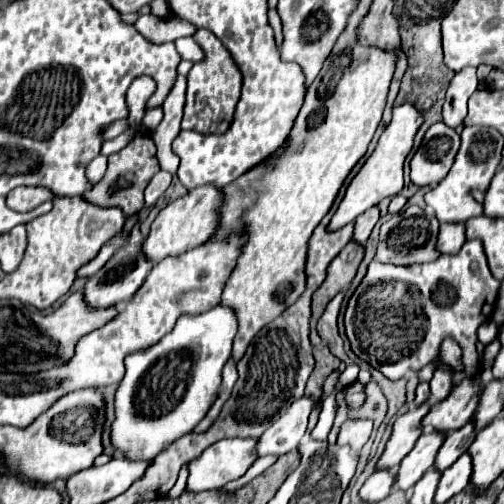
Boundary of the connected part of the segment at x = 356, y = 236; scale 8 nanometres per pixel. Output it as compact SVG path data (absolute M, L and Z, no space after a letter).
M378 207L368 209L366 213L362 213L356 221L354 221L354 233L352 233L352 241L356 241L358 245L364 245L366 239L370 237L372 227L378 221Z

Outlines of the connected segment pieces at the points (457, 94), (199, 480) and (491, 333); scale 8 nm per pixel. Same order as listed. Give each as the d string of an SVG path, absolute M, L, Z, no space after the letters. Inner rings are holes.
M464 67L458 71L448 87L446 93L446 103L444 103L444 123L448 127L458 127L462 125L466 117L466 101L478 87L478 77L476 77L476 67Z
M222 439L214 445L210 445L198 459L192 459L188 463L188 483L186 483L186 491L208 491L208 489L220 489L224 487L228 481L238 479L240 475L244 475L244 471L254 463L256 455L254 455L254 443L256 439Z
M486 321L486 323L478 329L478 339L480 339L484 345L488 345L494 337L496 337L496 325L494 325L492 321Z

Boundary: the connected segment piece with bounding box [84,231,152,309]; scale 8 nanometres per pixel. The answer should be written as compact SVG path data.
M132 231L126 243L108 259L108 263L96 275L86 279L84 301L94 309L108 309L114 305L122 305L128 299L132 299L134 291L138 291L138 287L144 283L150 269L152 269L152 263L146 261L146 257L142 255L142 233Z

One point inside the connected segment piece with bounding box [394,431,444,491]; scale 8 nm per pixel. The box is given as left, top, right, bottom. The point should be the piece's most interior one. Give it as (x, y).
(414, 465)

